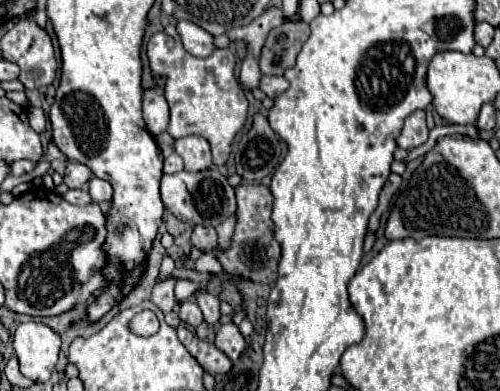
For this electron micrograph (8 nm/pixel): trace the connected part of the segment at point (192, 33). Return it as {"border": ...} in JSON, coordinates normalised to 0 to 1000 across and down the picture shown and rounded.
{"border":[[[354,54],[354,84],[366,120],[390,146],[418,146],[430,130],[426,90],[382,54]]]}

